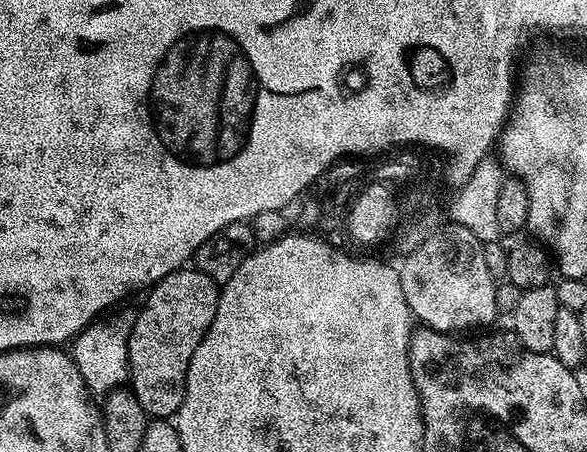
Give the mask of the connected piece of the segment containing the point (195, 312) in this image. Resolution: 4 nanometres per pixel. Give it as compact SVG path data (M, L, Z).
M195 267L175 269L147 290L148 298L144 306L139 306L136 323L129 339L130 388L145 413L152 419L172 419L179 413L186 395L186 379L190 359L194 359L194 351L198 351L198 343L206 335L210 323L214 323L214 315L218 311L218 299L221 286L213 277L208 277Z

